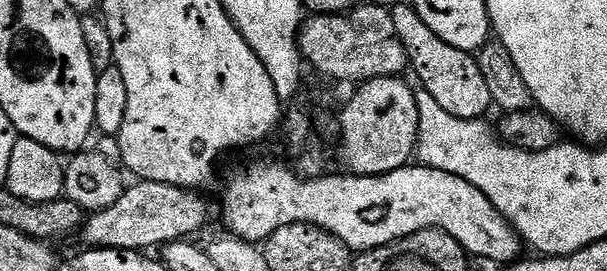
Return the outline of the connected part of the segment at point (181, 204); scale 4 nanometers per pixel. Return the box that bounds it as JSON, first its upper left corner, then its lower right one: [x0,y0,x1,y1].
[82,181,208,252]

